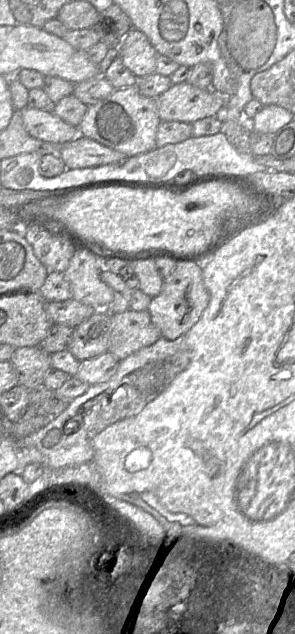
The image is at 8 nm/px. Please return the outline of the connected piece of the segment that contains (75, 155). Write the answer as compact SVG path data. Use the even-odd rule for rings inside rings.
M78 135L73 141L64 143L59 157L67 169L118 164L128 158L123 153L82 135Z

